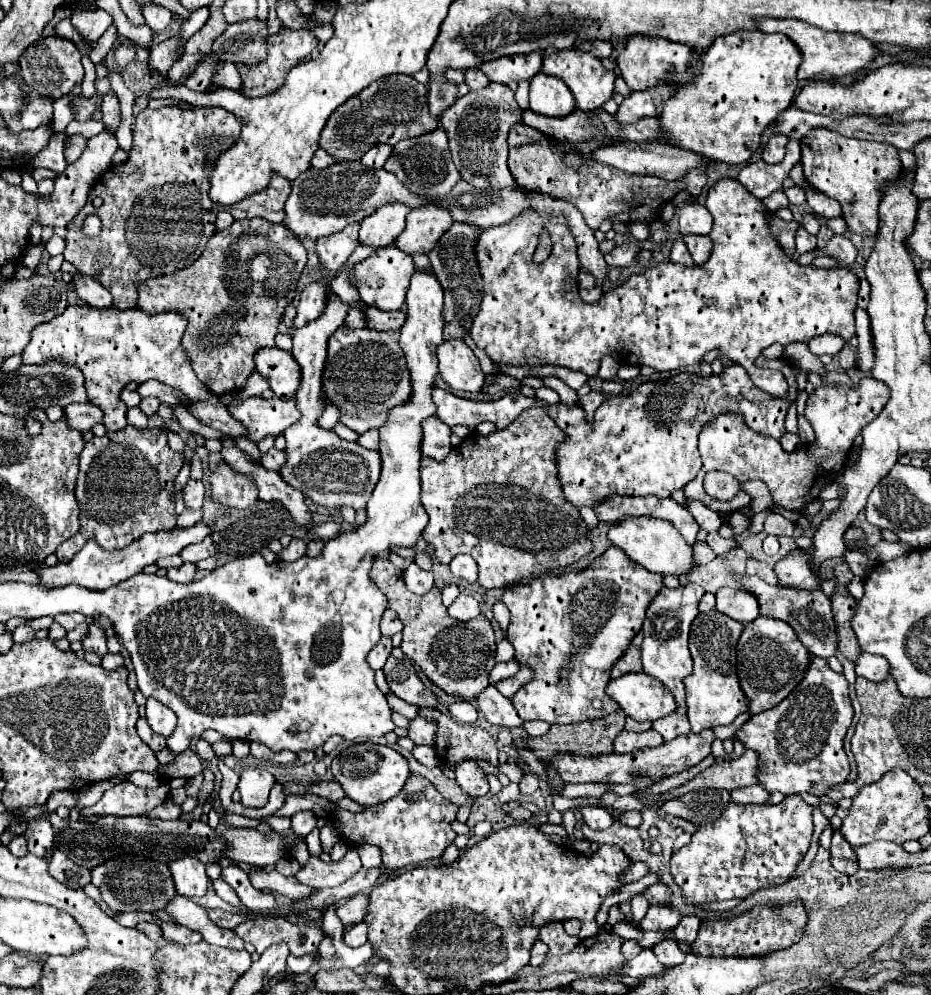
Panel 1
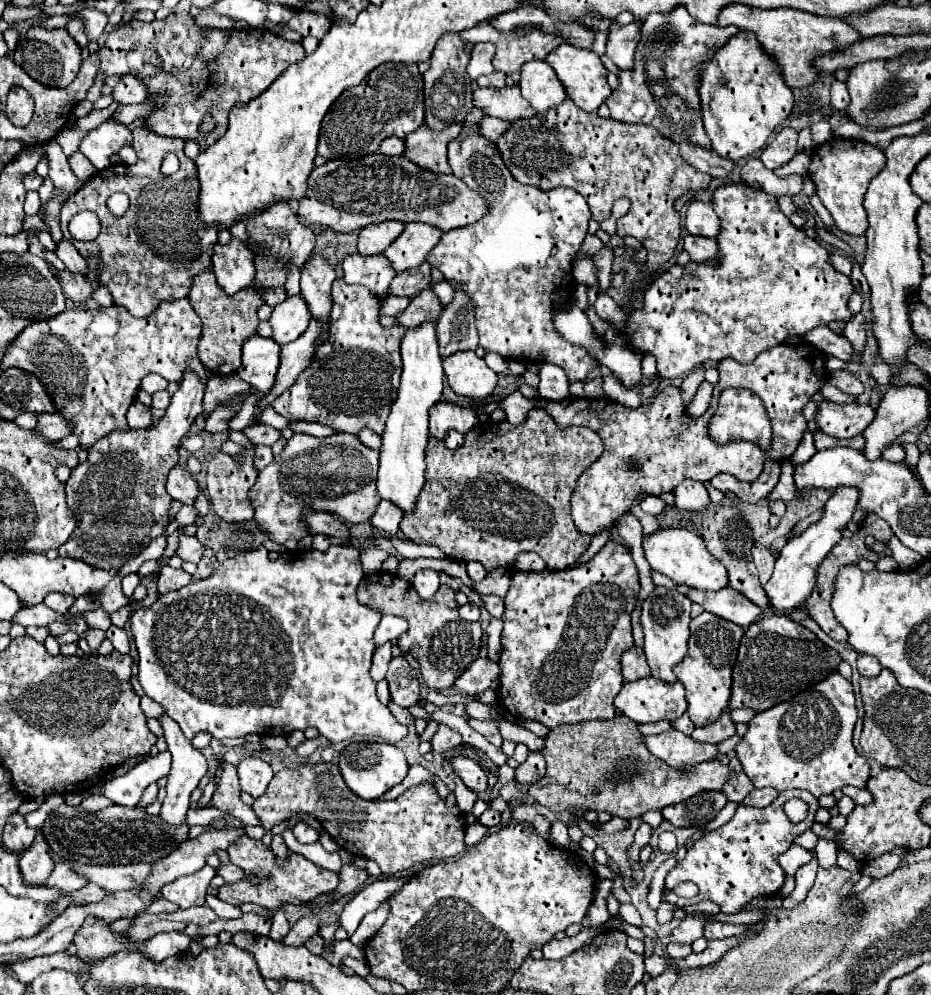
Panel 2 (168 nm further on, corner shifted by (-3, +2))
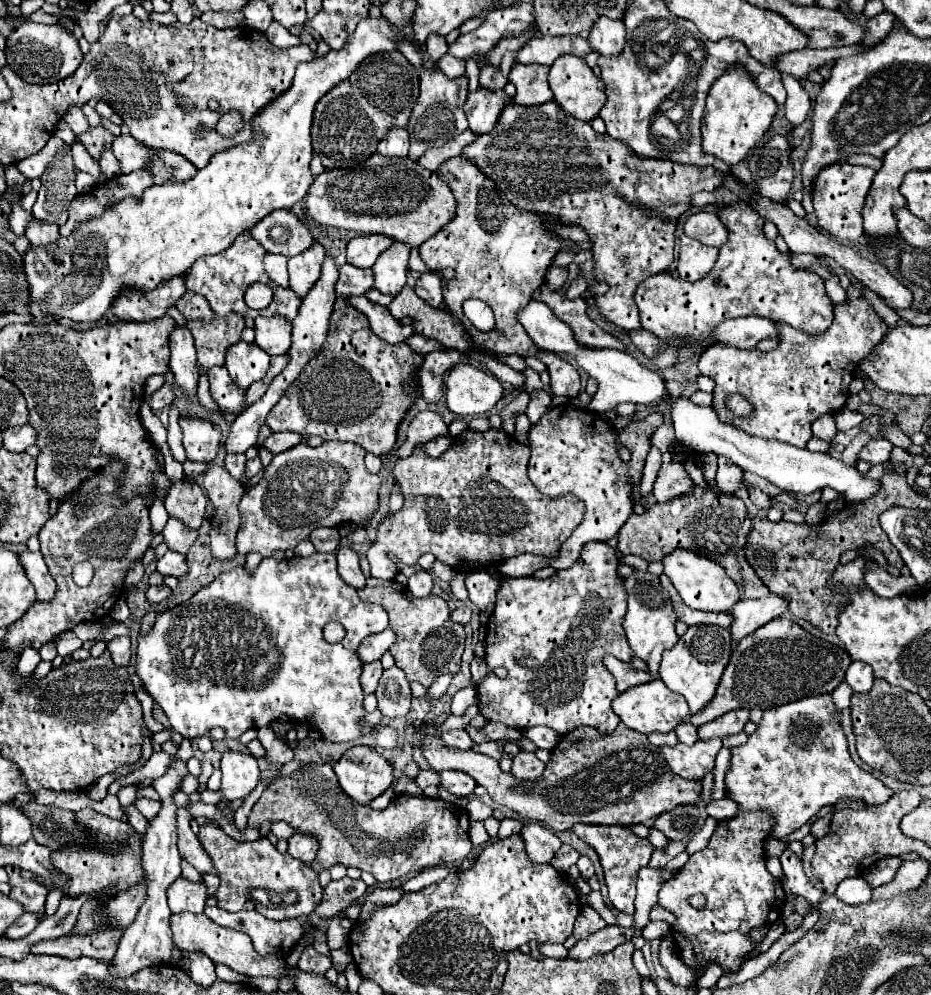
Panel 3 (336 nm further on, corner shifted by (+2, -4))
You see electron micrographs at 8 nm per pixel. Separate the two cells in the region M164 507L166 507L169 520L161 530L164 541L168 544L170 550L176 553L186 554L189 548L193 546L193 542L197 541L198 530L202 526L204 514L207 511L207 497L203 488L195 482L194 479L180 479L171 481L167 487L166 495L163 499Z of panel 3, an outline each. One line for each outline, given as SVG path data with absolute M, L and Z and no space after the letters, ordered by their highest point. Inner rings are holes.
M194 479L171 481L163 499L169 517L177 518L193 530L202 526L207 511L207 497Z
M169 517L166 526L161 532L169 549L175 550L179 554L188 553L189 548L193 546L193 542L197 541L198 537L197 530L187 527L185 523L173 517Z

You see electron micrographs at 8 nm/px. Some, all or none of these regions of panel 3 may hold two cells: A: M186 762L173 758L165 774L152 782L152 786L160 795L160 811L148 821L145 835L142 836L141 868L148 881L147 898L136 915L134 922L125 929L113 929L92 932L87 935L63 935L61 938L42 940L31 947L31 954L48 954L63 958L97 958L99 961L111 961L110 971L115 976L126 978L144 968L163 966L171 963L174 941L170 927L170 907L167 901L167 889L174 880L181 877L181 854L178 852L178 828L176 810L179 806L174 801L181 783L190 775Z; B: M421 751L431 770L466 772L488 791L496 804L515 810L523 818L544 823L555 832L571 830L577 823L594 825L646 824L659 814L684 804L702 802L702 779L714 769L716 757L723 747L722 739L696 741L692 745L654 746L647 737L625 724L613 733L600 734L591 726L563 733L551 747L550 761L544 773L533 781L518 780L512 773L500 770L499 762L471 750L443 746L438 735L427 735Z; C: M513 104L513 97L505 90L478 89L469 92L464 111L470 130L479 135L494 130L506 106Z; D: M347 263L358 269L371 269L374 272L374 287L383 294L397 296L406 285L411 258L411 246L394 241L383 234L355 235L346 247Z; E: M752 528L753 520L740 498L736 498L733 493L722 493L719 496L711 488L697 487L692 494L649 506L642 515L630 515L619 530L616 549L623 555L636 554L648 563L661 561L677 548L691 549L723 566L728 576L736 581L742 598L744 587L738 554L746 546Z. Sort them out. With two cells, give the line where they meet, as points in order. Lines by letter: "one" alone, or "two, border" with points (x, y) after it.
A: two, border (124, 929), (113, 958), (110, 960)
B: two, border (660, 747), (663, 758), (674, 773), (684, 778), (699, 777), (701, 779)
C: one
D: two, border (395, 241), (377, 258), (371, 269)
E: one

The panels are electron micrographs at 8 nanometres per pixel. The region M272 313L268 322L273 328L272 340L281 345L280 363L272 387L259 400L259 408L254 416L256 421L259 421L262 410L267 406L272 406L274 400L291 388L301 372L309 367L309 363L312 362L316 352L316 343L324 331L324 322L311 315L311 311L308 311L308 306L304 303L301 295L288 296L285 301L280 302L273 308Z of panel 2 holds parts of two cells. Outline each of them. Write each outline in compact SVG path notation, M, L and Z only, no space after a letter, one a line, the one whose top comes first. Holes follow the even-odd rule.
M301 295L288 296L273 308L272 313L268 321L273 328L271 338L281 346L302 336L312 317Z
M316 316L310 318L307 330L291 343L281 346L279 369L269 392L262 395L259 408L255 412L255 420L259 421L260 414L267 406L272 406L274 400L283 395L293 384L305 368L309 367L316 352L316 343L324 331L324 322Z

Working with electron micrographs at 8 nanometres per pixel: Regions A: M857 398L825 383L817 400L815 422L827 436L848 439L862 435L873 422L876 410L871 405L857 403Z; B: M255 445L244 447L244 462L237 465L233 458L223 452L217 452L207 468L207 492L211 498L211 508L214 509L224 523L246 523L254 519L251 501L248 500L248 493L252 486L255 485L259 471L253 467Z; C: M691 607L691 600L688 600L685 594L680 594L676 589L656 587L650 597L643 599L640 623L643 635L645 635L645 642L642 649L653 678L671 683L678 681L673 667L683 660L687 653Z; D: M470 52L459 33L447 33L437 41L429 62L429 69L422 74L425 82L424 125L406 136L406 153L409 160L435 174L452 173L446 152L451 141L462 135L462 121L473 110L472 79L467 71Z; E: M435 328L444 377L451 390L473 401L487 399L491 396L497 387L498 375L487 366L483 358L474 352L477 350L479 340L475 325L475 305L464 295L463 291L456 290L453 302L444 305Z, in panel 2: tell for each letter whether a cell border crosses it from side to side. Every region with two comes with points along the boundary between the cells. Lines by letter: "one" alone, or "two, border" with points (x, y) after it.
A: two, border (819, 398), (837, 403), (856, 403)
B: one
C: one
D: two, border (461, 123), (451, 123), (440, 130), (431, 129), (423, 125)
E: two, border (473, 351), (461, 350), (452, 352), (442, 359)

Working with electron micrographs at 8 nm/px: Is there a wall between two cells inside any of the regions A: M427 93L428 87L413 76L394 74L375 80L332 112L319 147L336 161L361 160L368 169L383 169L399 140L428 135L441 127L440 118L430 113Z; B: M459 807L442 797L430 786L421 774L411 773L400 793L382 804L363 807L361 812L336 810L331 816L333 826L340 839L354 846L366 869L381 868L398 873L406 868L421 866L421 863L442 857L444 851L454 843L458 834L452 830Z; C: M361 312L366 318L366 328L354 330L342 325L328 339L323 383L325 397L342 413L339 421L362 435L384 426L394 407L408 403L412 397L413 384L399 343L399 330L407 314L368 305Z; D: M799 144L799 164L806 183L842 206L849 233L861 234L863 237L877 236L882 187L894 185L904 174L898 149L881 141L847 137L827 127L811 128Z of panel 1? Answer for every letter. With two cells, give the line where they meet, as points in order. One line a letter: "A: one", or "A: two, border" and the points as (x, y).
A: two, border (392, 147), (388, 144), (375, 143), (361, 159)
B: two, border (354, 846), (359, 843), (375, 844), (381, 852), (383, 866)
C: two, border (366, 327), (376, 330), (396, 329), (398, 331)
D: one

